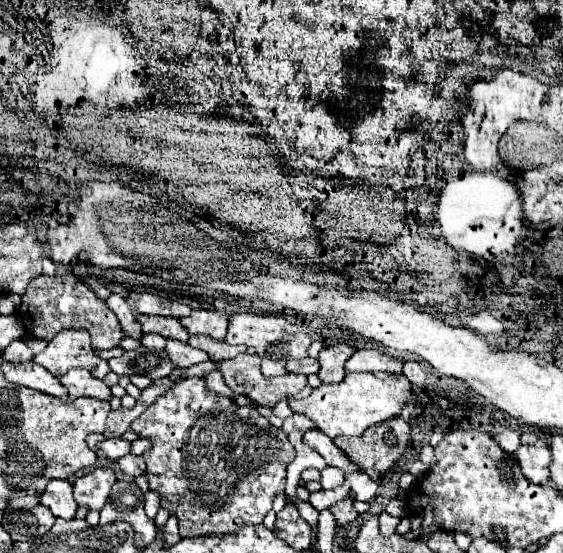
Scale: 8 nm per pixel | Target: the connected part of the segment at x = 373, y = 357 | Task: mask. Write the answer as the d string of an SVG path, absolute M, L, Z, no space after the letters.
M358 349L346 361L346 373L362 373L362 371L380 373L380 371L388 371L388 373L400 375L402 365L404 365L402 357L392 357L392 355L386 355L378 349Z

